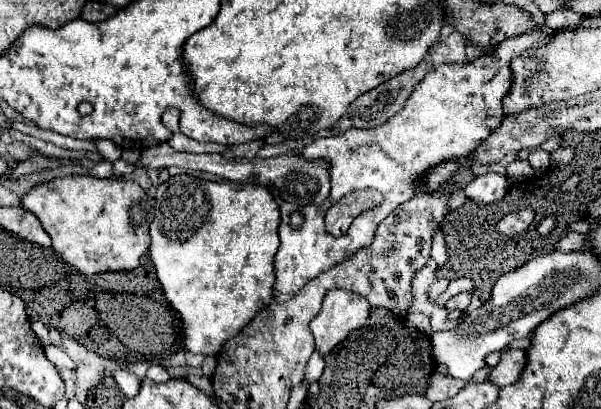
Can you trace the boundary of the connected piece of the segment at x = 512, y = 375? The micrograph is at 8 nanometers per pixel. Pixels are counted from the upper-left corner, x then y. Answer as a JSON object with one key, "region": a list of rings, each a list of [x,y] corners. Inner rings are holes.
{"region":[[[504,350],[500,362],[490,370],[488,382],[492,382],[498,388],[514,384],[520,378],[524,362],[524,350]]]}

